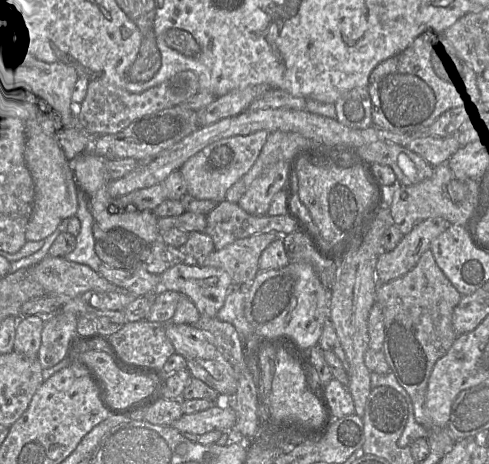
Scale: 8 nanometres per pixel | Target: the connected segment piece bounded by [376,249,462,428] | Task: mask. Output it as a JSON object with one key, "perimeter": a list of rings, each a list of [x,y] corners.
{"perimeter":[[[430,249],[422,254],[416,266],[404,276],[379,284],[376,289],[376,302],[382,306],[384,313],[385,339],[382,352],[390,371],[411,398],[415,421],[425,428],[424,402],[428,380],[436,361],[447,353],[458,336],[453,327],[452,316],[461,297],[437,265]]]}

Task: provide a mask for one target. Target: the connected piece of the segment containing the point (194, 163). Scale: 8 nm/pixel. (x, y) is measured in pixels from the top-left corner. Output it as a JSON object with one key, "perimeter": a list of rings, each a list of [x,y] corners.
{"perimeter":[[[258,130],[247,135],[221,138],[198,151],[179,169],[185,179],[187,192],[198,199],[224,200],[227,190],[255,163],[268,135],[266,130]]]}

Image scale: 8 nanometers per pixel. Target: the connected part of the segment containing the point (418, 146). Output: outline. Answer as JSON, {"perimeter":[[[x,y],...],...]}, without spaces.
{"perimeter":[[[458,133],[449,137],[433,137],[427,135],[422,138],[412,140],[407,149],[420,155],[424,160],[435,167],[444,162],[457,152],[461,146]]]}

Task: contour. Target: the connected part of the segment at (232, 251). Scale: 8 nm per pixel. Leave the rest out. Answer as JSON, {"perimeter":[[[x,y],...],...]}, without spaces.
{"perimeter":[[[270,231],[238,239],[220,250],[214,249],[196,264],[223,269],[230,275],[234,285],[252,283],[260,271],[261,253],[277,237],[278,232]]]}

